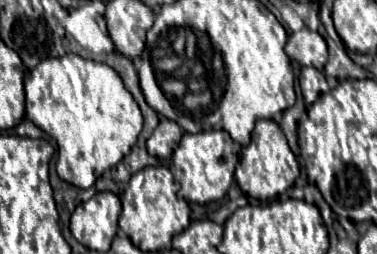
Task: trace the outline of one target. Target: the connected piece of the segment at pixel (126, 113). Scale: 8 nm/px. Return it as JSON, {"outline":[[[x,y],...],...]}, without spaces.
{"outline":[[[76,53],[40,61],[24,79],[26,117],[58,145],[58,177],[88,189],[122,157],[126,157],[142,131],[142,113],[124,87],[122,77],[106,63],[82,59]]]}

